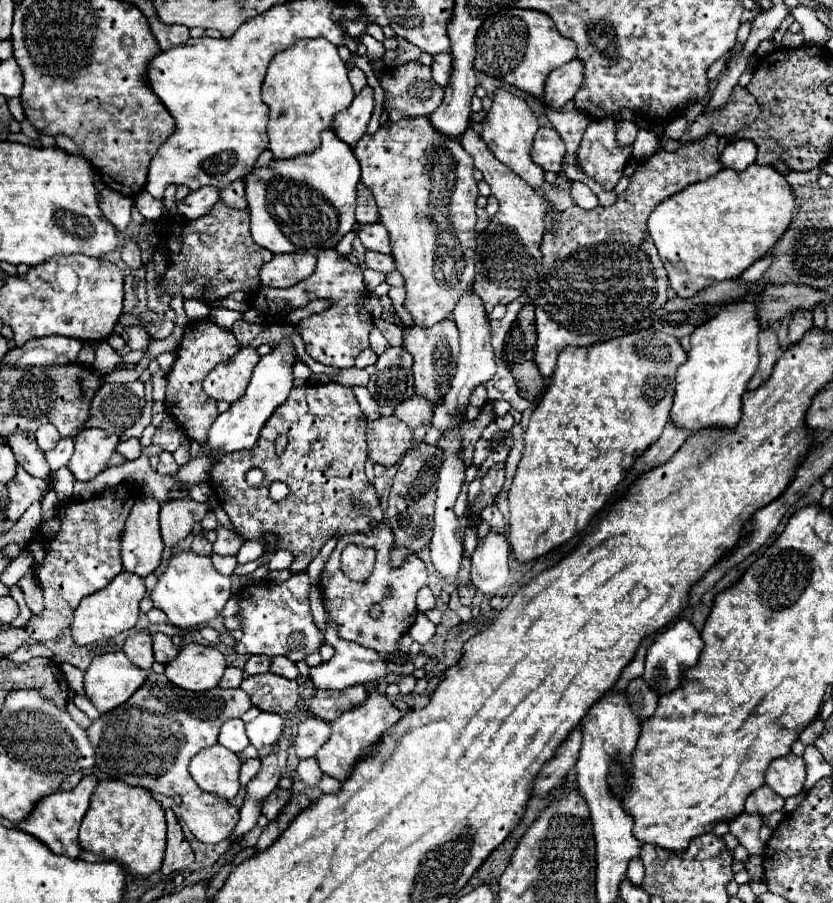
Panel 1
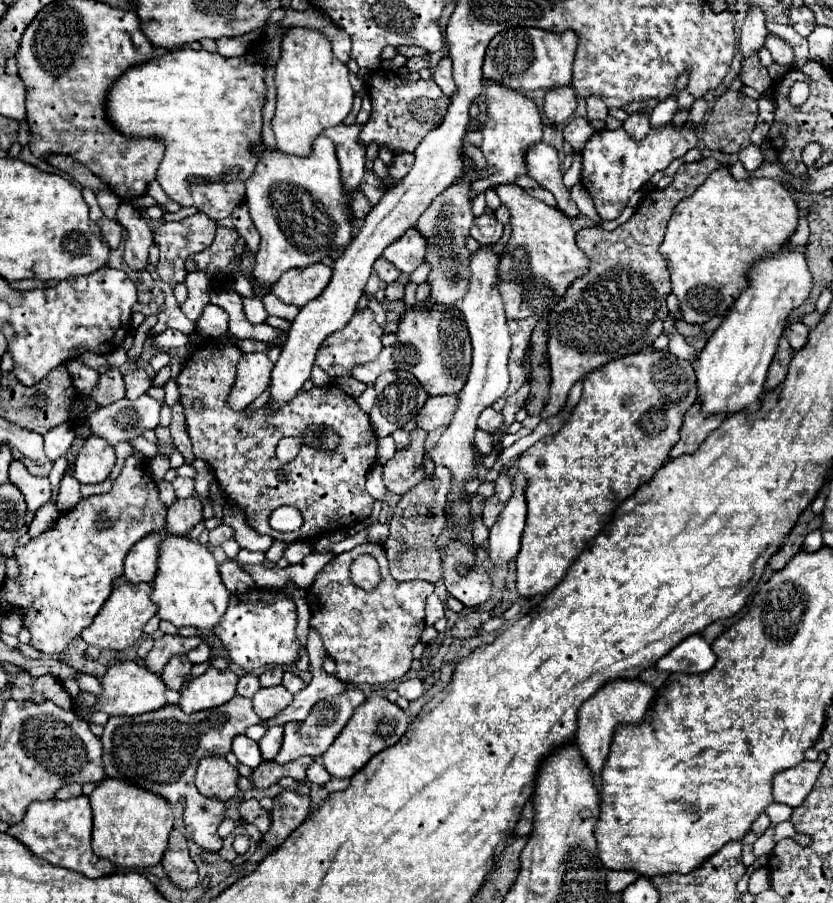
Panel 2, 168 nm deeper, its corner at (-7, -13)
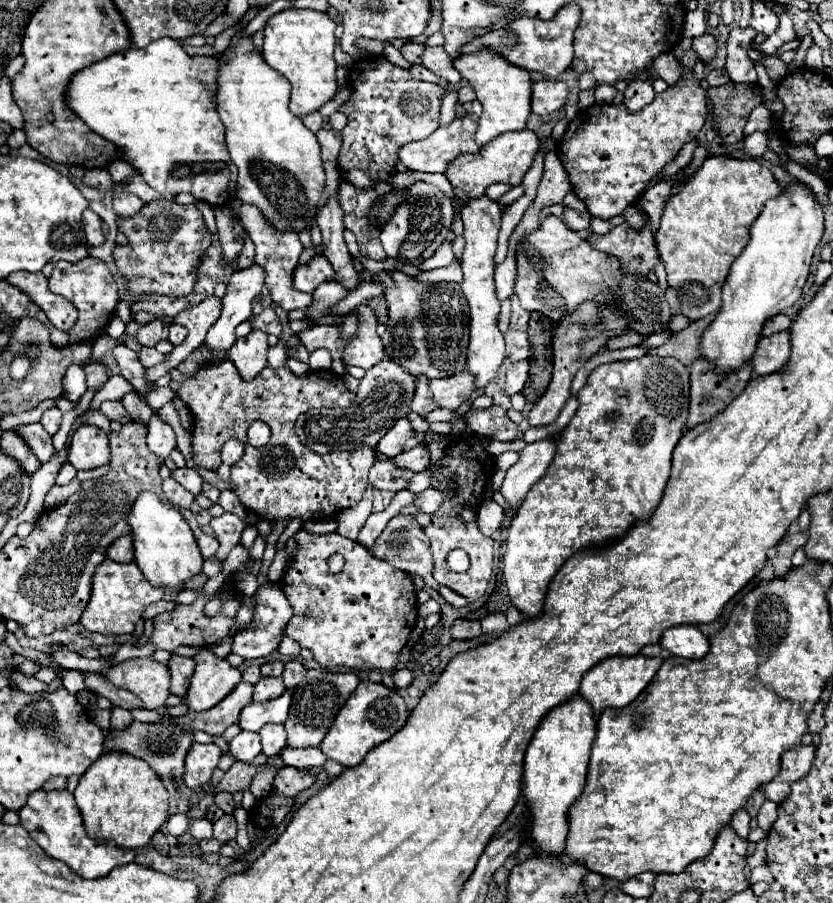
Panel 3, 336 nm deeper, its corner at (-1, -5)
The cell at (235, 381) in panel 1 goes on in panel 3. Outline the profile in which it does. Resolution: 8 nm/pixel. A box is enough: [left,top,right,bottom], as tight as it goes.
[228,330,268,382]

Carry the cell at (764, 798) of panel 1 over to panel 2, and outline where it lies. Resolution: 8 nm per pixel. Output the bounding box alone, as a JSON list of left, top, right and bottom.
[766,802,792,824]

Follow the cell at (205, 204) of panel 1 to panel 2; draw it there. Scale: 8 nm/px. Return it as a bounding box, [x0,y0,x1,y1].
[154,212,216,286]

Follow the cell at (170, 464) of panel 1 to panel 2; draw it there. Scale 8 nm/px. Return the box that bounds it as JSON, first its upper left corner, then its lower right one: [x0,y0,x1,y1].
[172,476,194,498]

